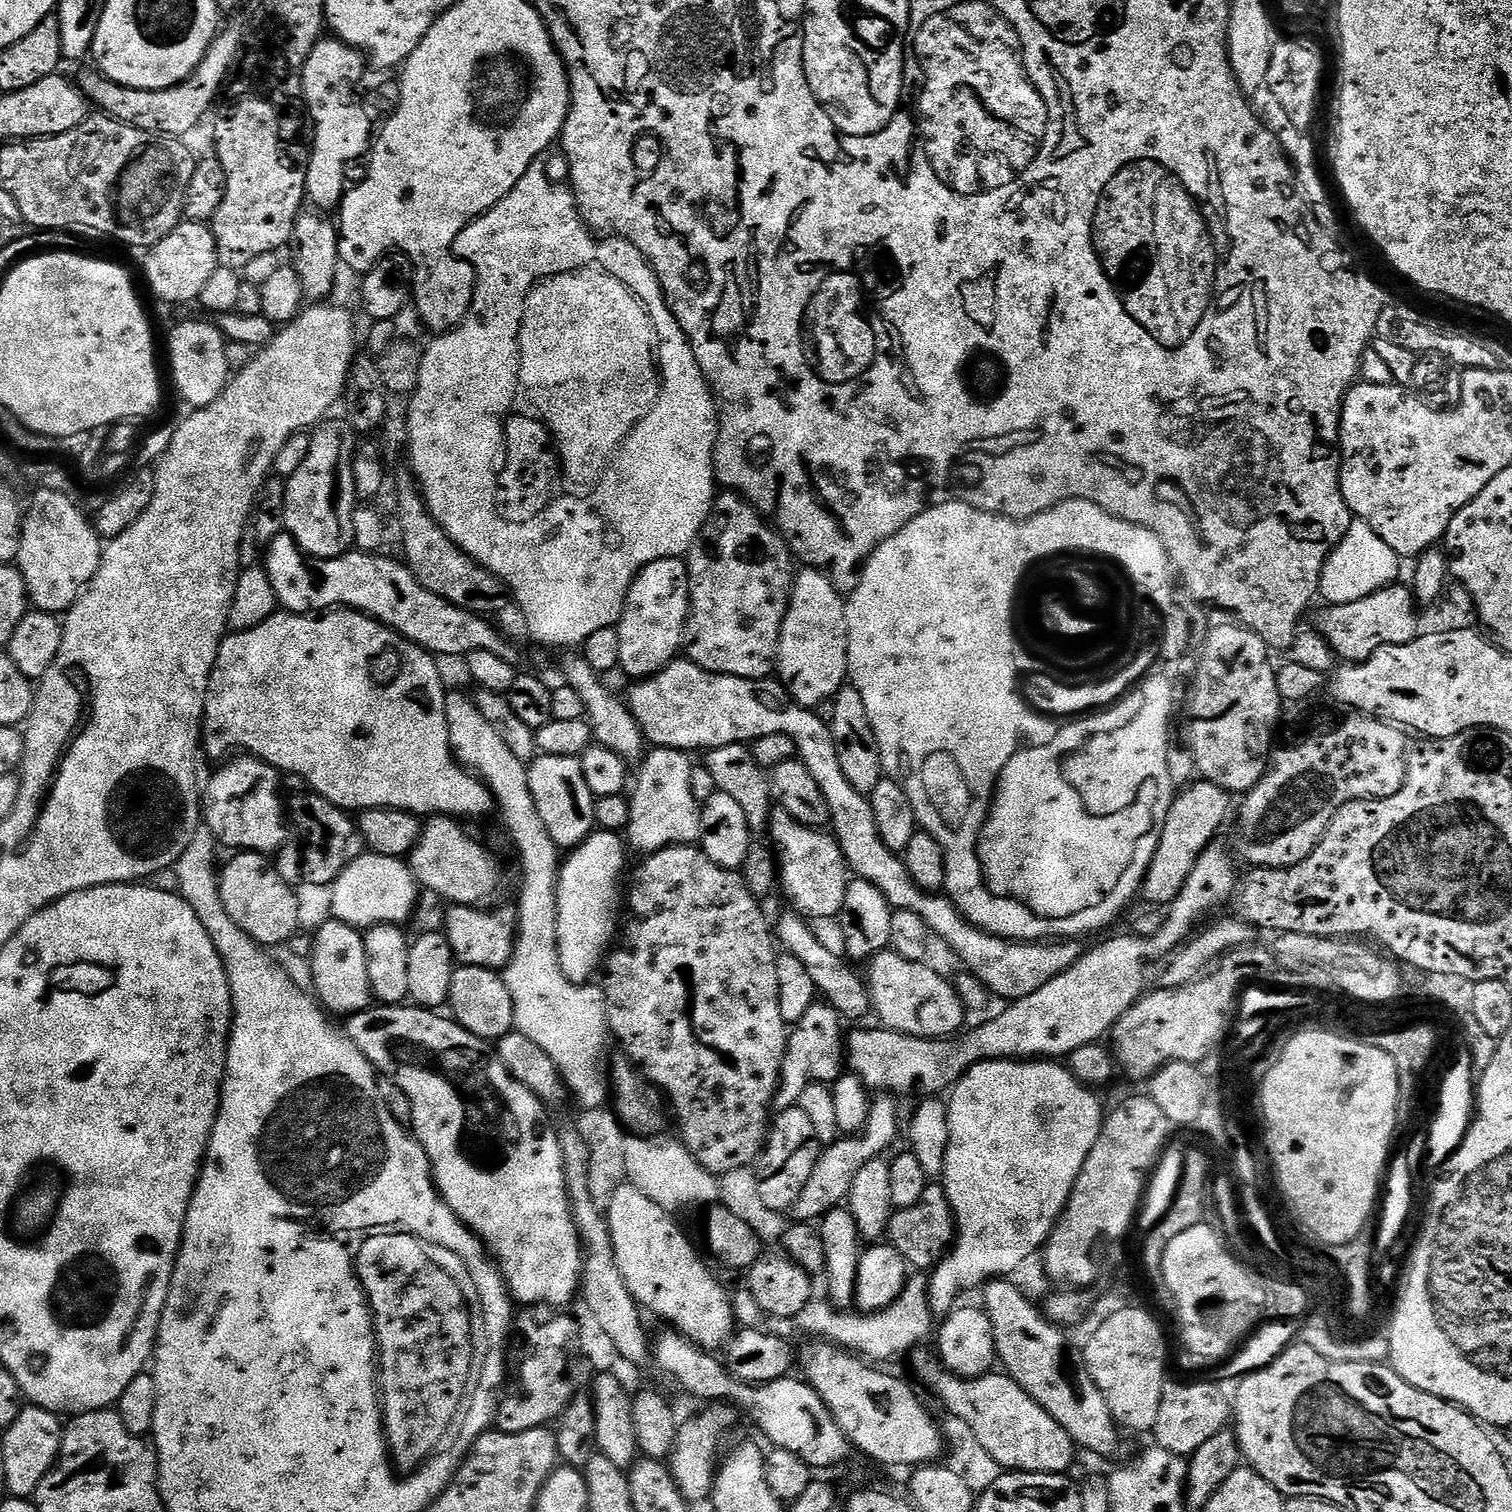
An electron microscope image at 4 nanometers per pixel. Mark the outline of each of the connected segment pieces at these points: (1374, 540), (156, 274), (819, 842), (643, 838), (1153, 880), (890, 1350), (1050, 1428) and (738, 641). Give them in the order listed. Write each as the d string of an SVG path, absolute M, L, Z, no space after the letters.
M1353 519L1350 530L1346 530L1346 538L1338 542L1338 546L1328 555L1324 563L1322 578L1320 579L1321 597L1325 596L1329 605L1358 602L1388 584L1397 583L1400 572L1401 557L1397 556L1378 534L1366 522Z
M182 222L166 238L147 249L144 276L152 292L168 304L188 304L199 301L206 281L214 275L220 259L211 227L204 222Z
M773 807L768 818L767 835L772 835L771 847L775 849L778 884L788 895L795 911L809 921L828 920L839 917L844 909L846 886L850 879L842 850L836 845L835 836L824 830L808 828L799 824L782 807Z
M653 747L643 757L640 773L634 776L632 796L630 792L630 819L626 829L627 843L631 847L633 844L640 854L651 854L660 848L692 846L701 839L702 806L690 791L690 774L694 764L688 760L691 760L689 753L680 752L677 748Z
M1209 780L1193 782L1177 792L1180 793L1173 798L1168 813L1165 816L1163 813L1159 825L1160 841L1155 841L1152 861L1142 885L1142 896L1150 903L1161 906L1167 906L1180 897L1186 878L1190 878L1190 870L1194 870L1198 858L1215 841L1212 839L1216 831L1223 826L1228 816L1229 793L1214 786Z
M913 1275L901 1290L900 1296L880 1311L848 1316L852 1314L833 1308L827 1299L814 1298L802 1309L802 1314L798 1314L792 1320L790 1318L767 1317L767 1331L771 1332L773 1336L785 1338L792 1338L795 1332L805 1332L808 1338L819 1338L821 1341L831 1342L857 1357L867 1358L872 1362L892 1360L895 1356L902 1355L903 1352L905 1354L911 1353L917 1346L923 1345L920 1343L928 1335L930 1335L929 1337L933 1335L934 1317L928 1301L928 1280L920 1276L923 1275Z
M924 1350L913 1351L910 1356L917 1378L940 1399L942 1407L948 1408L944 1410L962 1418L962 1422L966 1422L966 1426L974 1430L974 1438L978 1438L978 1446L982 1446L982 1450L986 1450L986 1454L990 1454L990 1458L994 1458L994 1462L998 1462L1001 1469L1057 1474L1067 1473L1071 1469L1078 1452L1070 1434L1066 1434L1066 1430L1062 1430L1062 1426L1058 1426L1058 1422L1054 1422L1054 1418L1050 1418L1050 1414L1046 1414L1046 1410L1042 1410L1042 1406L1038 1406L1038 1402L1034 1402L1034 1398L1030 1398L1030 1394L1026 1394L1026 1390L1022 1390L1022 1386L1018 1386L1018 1382L1014 1382L1011 1376L1003 1371L993 1370L987 1376L963 1380L961 1376L956 1376L951 1370L945 1368L933 1353L931 1356L928 1352L920 1351Z
M724 490L712 501L712 513L702 526L692 549L687 552L686 563L690 582L690 611L682 648L687 659L707 672L747 680L771 677L778 660L780 631L794 579L794 557L788 543L743 496Z

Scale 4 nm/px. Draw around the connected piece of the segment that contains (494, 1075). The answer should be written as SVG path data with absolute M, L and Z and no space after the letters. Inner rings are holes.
M390 1004L387 1006L373 1006L365 1012L359 1012L347 1017L346 1034L358 1050L372 1064L380 1076L390 1078L390 1082L410 1098L410 1110L412 1111L411 1131L414 1133L416 1141L426 1150L428 1161L432 1167L432 1182L436 1186L436 1191L446 1202L446 1206L458 1219L464 1223L465 1227L474 1233L484 1244L484 1247L491 1255L491 1259L498 1265L501 1274L508 1284L513 1301L524 1304L549 1304L552 1310L560 1310L563 1304L568 1304L572 1299L577 1299L580 1292L580 1276L584 1273L584 1245L580 1243L580 1235L574 1226L572 1217L572 1203L568 1201L568 1187L566 1186L566 1174L564 1173L564 1163L562 1162L562 1148L560 1146L560 1135L557 1128L552 1126L552 1120L548 1117L549 1105L539 1100L534 1093L526 1086L515 1084L508 1076L508 1068L500 1060L499 1055L490 1049L489 1041L480 1040L474 1034L470 1034L463 1026L455 1020L439 1011L419 1006L401 1006Z

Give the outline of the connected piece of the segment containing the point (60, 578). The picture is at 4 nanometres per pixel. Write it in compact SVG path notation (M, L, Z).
M43 487L38 492L23 513L18 567L26 582L31 607L41 612L64 614L75 606L76 599L100 569L102 541L96 535L93 521L75 499Z

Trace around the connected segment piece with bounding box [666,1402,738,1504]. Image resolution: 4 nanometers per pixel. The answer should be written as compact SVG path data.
M716 1402L705 1408L708 1408L705 1412L690 1417L685 1424L683 1421L677 1427L672 1455L666 1461L682 1498L689 1504L697 1504L711 1497L716 1470L722 1459L720 1443L723 1442L724 1435L735 1426L736 1416L738 1417L737 1409L724 1402Z

